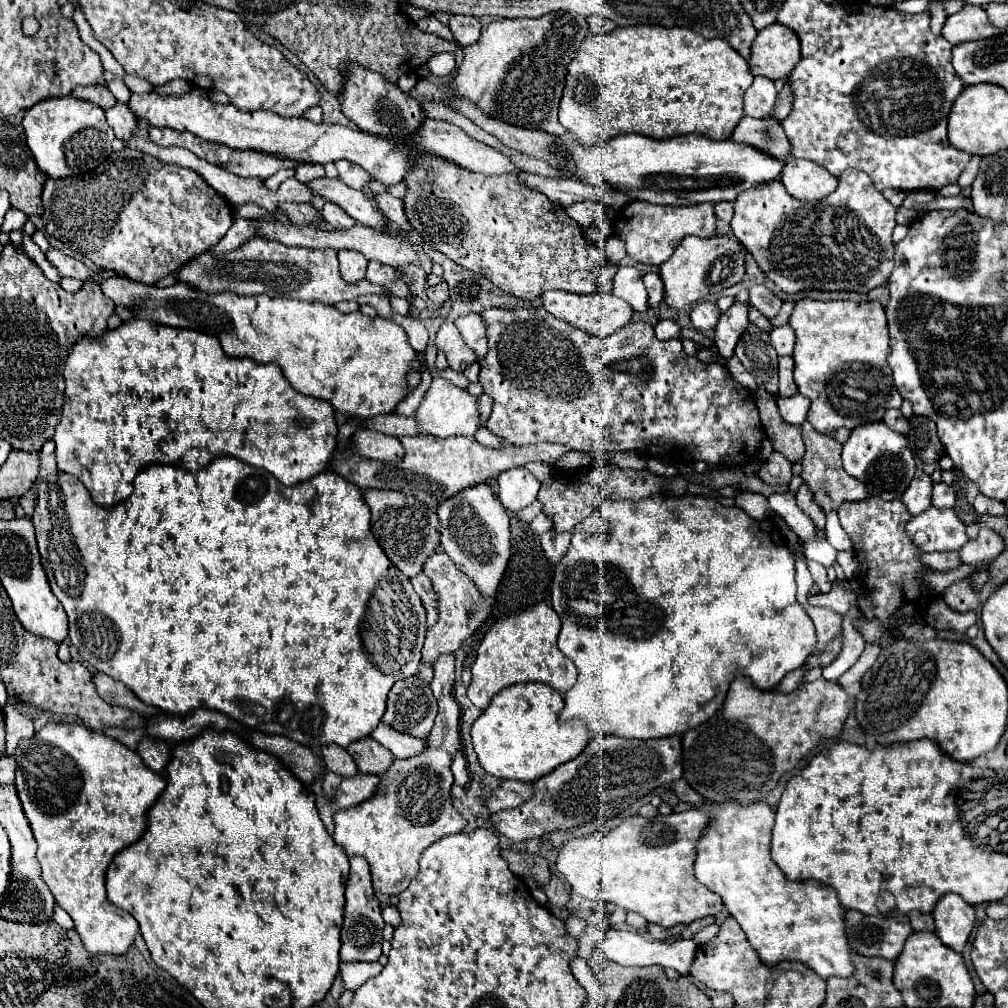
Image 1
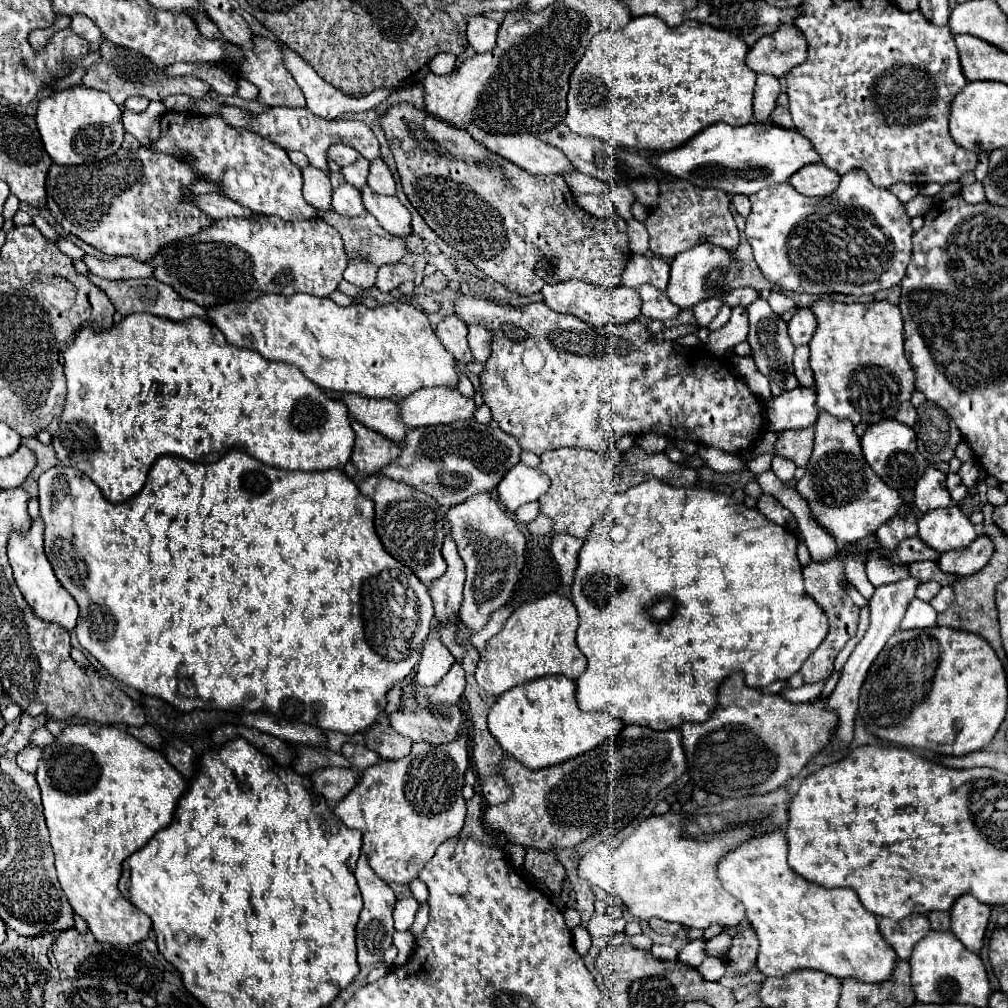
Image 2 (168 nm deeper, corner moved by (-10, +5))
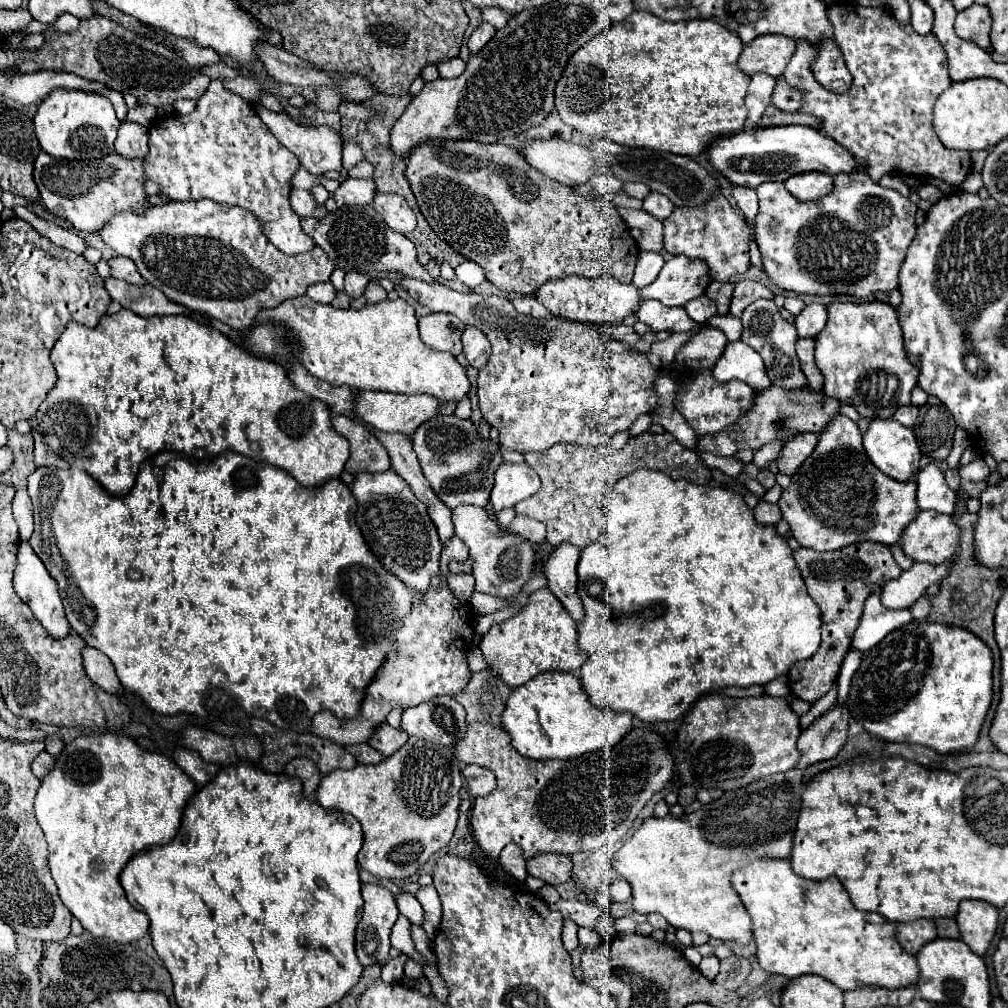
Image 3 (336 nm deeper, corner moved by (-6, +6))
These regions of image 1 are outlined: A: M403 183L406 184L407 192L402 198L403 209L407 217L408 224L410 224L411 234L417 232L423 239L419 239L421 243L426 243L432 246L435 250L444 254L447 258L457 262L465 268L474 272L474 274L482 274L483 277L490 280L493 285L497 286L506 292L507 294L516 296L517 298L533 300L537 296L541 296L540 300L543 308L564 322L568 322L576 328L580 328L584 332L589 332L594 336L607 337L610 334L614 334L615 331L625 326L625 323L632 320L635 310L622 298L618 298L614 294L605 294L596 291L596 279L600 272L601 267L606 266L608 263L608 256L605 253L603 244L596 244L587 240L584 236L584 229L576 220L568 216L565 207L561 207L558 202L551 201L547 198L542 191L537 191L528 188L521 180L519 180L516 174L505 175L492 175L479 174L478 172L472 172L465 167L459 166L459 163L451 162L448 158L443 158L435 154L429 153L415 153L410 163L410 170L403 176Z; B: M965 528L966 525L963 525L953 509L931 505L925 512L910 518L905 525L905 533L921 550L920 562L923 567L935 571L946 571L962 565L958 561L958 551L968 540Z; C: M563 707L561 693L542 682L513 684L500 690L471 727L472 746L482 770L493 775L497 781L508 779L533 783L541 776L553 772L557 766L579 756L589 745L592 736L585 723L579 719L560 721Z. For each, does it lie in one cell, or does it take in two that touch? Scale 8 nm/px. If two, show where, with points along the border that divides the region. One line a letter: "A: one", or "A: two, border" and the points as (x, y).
A: two, border (595, 291), (581, 293), (548, 289), (540, 295)
B: two, border (921, 551), (939, 551), (957, 551)
C: one

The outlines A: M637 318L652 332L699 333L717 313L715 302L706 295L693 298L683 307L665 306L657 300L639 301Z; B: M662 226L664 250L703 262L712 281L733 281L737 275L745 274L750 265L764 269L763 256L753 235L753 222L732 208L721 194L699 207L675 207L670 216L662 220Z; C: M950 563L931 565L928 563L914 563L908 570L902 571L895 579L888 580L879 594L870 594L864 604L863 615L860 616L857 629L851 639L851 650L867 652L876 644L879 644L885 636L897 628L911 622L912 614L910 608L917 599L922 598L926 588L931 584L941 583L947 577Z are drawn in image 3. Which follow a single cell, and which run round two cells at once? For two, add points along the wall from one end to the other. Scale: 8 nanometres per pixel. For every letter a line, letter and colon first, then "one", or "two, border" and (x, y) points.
A: two, border (682, 307), (690, 317), (702, 326)
B: two, border (752, 234), (748, 240), (748, 261), (750, 264)
C: two, border (879, 594), (880, 600), (885, 606), (907, 609)

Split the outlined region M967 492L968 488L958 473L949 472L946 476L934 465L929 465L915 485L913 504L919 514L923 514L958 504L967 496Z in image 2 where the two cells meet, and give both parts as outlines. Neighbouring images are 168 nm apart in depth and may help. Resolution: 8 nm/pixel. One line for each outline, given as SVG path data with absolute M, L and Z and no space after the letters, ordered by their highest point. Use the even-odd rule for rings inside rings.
M934 465L927 466L923 476L917 481L913 504L919 514L951 506L951 497L946 487L946 475Z
M949 472L946 476L946 487L951 497L952 504L958 504L967 496L968 488L961 481L958 473Z

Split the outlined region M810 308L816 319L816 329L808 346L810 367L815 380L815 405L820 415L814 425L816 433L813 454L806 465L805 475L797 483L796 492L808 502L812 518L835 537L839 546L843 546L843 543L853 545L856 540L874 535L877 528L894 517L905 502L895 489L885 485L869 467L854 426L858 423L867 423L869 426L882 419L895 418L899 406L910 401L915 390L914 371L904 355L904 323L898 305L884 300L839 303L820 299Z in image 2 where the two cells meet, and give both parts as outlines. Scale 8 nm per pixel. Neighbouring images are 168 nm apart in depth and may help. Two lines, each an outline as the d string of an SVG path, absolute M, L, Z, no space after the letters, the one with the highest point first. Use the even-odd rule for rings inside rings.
M820 299L811 305L816 319L816 329L808 346L810 367L814 376L816 409L853 425L879 423L882 419L895 418L899 406L910 401L915 390L914 371L904 355L904 323L898 305L884 300L870 303L842 303Z
M820 412L814 429L813 454L806 465L805 475L797 483L796 492L808 502L812 518L835 537L839 546L843 543L853 545L856 540L874 535L884 521L895 516L905 499L885 485L869 467L851 421Z

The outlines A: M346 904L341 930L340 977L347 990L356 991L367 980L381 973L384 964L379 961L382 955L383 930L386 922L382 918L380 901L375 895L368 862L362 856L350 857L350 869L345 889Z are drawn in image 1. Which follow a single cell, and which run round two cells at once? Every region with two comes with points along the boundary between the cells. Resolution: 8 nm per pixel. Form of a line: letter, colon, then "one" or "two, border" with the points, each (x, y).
A: two, border (340, 961), (359, 961), (377, 961)

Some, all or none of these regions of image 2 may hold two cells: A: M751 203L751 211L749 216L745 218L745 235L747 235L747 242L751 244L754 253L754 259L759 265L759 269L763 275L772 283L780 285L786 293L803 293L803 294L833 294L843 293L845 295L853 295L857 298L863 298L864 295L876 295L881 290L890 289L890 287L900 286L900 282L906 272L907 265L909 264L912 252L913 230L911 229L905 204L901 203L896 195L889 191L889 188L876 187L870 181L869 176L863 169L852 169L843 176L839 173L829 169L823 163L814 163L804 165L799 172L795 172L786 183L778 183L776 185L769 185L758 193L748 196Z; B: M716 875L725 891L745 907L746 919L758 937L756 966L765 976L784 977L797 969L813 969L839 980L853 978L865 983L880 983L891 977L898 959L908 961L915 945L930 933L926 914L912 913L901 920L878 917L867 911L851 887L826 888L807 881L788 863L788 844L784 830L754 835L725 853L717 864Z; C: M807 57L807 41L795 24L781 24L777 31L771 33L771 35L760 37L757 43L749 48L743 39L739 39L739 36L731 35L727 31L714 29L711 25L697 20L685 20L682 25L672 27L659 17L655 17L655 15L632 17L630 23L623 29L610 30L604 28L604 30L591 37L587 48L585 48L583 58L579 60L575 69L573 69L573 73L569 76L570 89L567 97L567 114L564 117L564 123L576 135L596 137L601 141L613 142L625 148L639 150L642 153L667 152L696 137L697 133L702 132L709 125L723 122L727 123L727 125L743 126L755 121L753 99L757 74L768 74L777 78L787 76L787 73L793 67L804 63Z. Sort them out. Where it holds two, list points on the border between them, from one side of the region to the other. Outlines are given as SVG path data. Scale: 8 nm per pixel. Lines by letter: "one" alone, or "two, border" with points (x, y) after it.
A: two, border (841, 176), (837, 187), (830, 194), (820, 197), (802, 194), (788, 181)
B: two, border (878, 917), (878, 932), (893, 949), (898, 958)
C: two, border (750, 48), (746, 52), (744, 62), (756, 74)

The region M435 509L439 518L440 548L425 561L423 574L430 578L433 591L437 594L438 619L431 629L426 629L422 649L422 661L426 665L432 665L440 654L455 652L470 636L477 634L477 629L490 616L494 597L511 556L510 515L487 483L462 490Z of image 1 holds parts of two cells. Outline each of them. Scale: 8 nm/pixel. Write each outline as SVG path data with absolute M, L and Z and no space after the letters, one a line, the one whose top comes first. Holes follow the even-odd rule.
M487 483L462 490L435 509L439 518L440 547L453 565L471 579L481 596L496 597L511 556L508 510Z
M441 547L425 561L423 574L430 578L438 599L437 623L431 629L426 629L422 649L422 661L425 661L426 665L432 665L438 655L455 652L470 636L477 634L477 629L490 616L494 597L481 596L471 579L453 565Z

